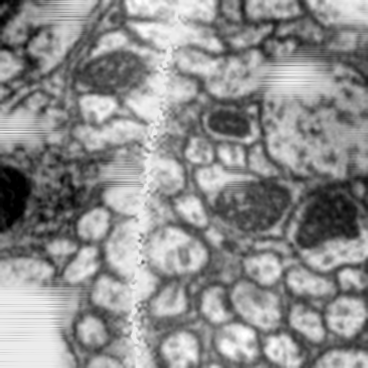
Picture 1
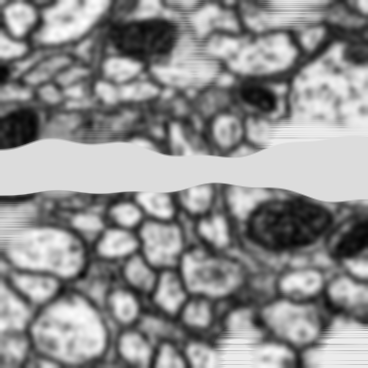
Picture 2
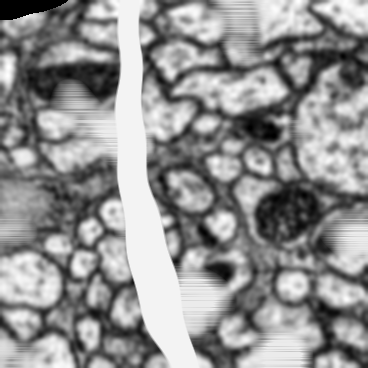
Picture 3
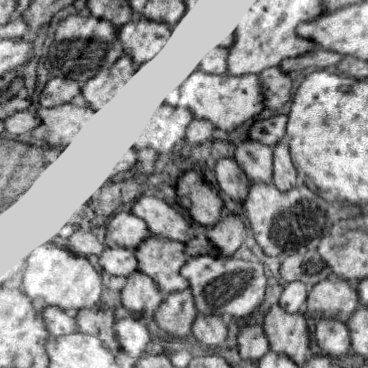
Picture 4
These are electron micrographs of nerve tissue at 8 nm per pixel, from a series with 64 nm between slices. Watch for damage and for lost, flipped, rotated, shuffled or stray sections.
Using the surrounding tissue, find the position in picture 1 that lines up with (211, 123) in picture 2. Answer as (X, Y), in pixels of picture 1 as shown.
(186, 146)

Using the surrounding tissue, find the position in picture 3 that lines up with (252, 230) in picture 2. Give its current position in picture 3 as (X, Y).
(254, 224)

